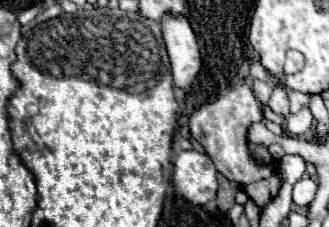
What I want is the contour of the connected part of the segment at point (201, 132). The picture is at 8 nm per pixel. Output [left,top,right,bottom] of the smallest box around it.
[188,84,282,210]

